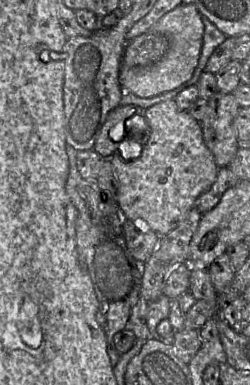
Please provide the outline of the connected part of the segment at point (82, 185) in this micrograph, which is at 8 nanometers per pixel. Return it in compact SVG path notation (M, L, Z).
M69 165L66 192L77 210L76 242L79 262L85 267L93 282L99 302L97 320L104 329L107 352L114 367L120 360L113 337L126 329L131 310L138 302L142 284L142 269L130 253L123 232L124 218L114 197L107 197L97 181L81 177L77 165Z

